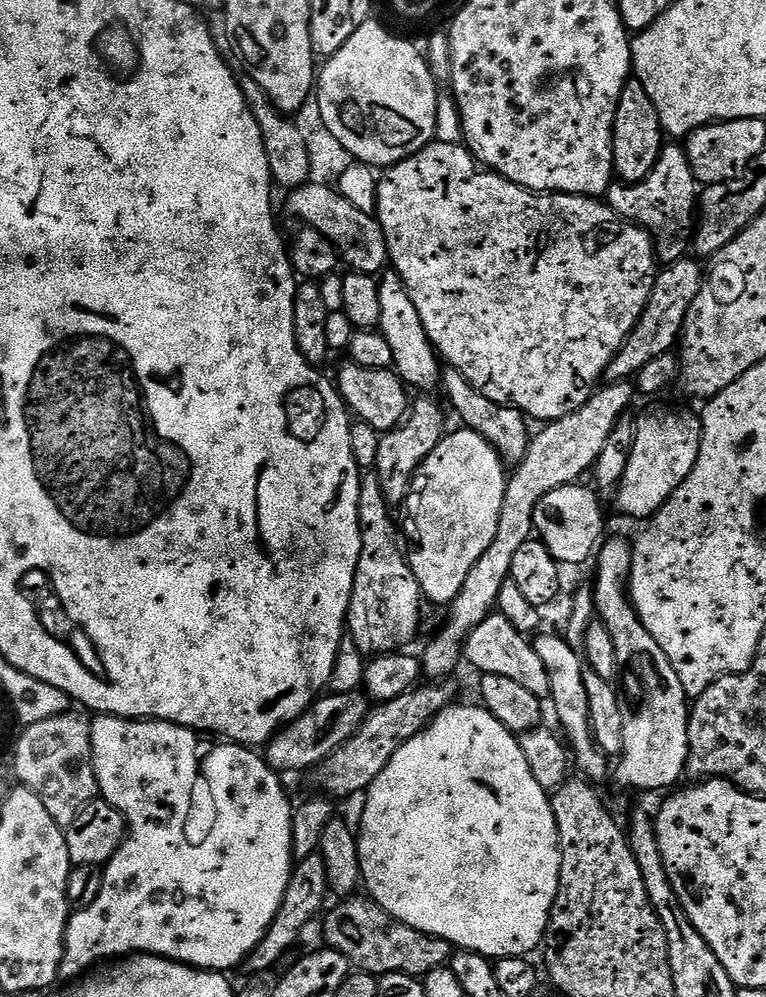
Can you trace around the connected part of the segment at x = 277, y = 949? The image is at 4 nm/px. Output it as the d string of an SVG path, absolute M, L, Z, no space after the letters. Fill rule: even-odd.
M317 854L310 858L296 860L292 870L292 877L286 886L286 894L282 898L282 906L278 906L276 920L262 938L262 942L258 942L258 946L254 946L254 950L244 960L242 965L243 971L270 971L299 942L300 935L308 928L308 923L316 915L318 915L317 917L321 915L322 909L325 907L324 899L329 899L329 896L326 866L322 862L320 855ZM320 907L322 907L321 912Z

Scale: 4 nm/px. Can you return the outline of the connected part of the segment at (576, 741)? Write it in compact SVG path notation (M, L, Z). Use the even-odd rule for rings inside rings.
M547 630L541 631L535 637L534 647L538 658L546 666L546 674L550 678L550 701L556 707L556 716L560 719L560 724L564 727L563 735L566 737L567 747L570 749L571 759L580 767L579 775L589 781L609 779L610 766L608 770L608 760L604 757L602 749L596 745L596 740L592 737L592 708L594 701L588 697L589 681L584 681L586 676L586 664L581 653L568 645L567 639L563 635L555 636Z

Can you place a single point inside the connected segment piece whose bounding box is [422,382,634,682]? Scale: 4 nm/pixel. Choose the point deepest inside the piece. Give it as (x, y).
(567, 448)

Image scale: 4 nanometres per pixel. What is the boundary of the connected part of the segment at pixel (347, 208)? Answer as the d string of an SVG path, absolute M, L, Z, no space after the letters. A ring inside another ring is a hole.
M309 182L287 193L288 212L297 216L301 225L313 228L336 247L337 257L348 263L354 272L365 272L371 276L383 273L389 263L388 247L380 234L377 221L371 215L362 213L335 187Z

